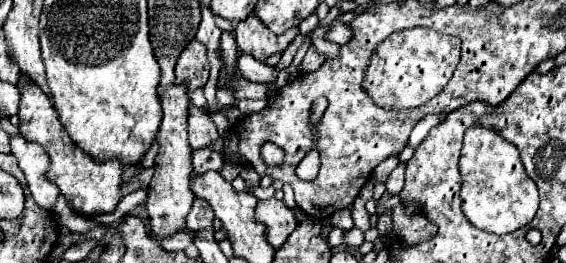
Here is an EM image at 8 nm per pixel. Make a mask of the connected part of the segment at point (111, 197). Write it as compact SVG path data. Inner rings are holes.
M21 77L17 87L21 89L21 105L19 105L19 129L27 141L39 143L51 157L49 181L59 187L65 195L71 209L87 209L85 215L99 215L103 209L115 209L121 201L121 185L123 185L123 167L111 161L99 167L93 163L89 155L83 155L75 143L71 143L65 127L61 125L57 111L53 109L47 95L29 83L27 77Z

